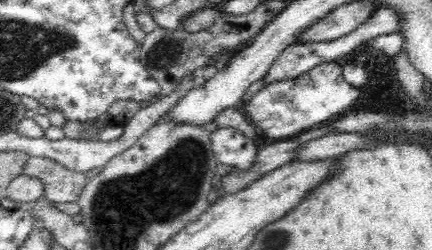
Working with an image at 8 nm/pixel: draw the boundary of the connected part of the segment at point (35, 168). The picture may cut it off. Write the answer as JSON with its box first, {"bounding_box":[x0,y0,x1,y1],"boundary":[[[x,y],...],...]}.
{"bounding_box":[23,156,94,203],"boundary":[[[30,156],[23,166],[23,174],[39,178],[46,186],[46,195],[52,203],[78,201],[83,188],[94,175],[94,171],[79,173],[64,168],[61,164],[43,157]]]}

